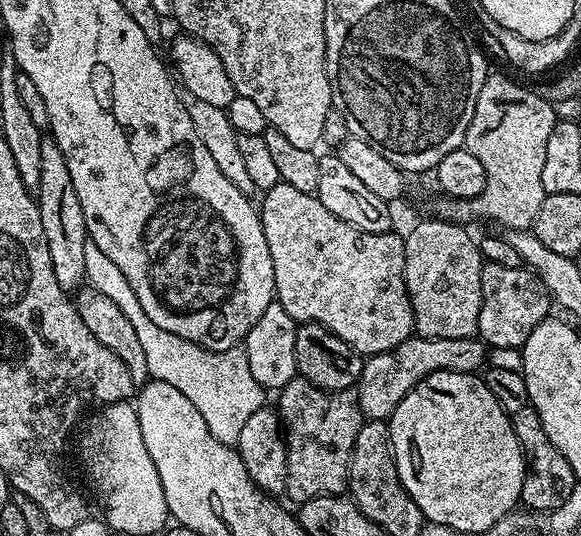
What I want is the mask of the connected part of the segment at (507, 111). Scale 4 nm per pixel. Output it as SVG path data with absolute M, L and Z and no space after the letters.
M486 74L463 146L475 153L487 169L487 185L479 197L464 200L467 214L490 219L510 231L532 228L546 196L543 157L547 157L547 137L551 137L551 129L558 121L554 104L537 96L533 89L505 75Z

